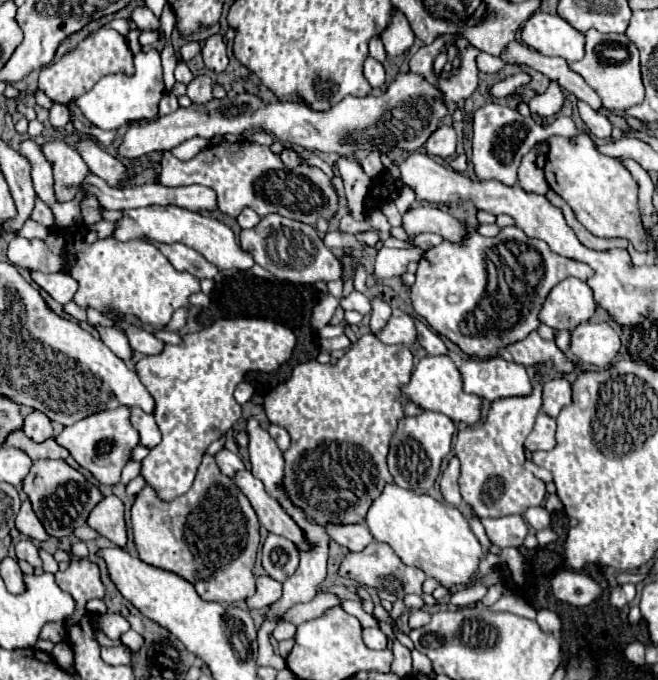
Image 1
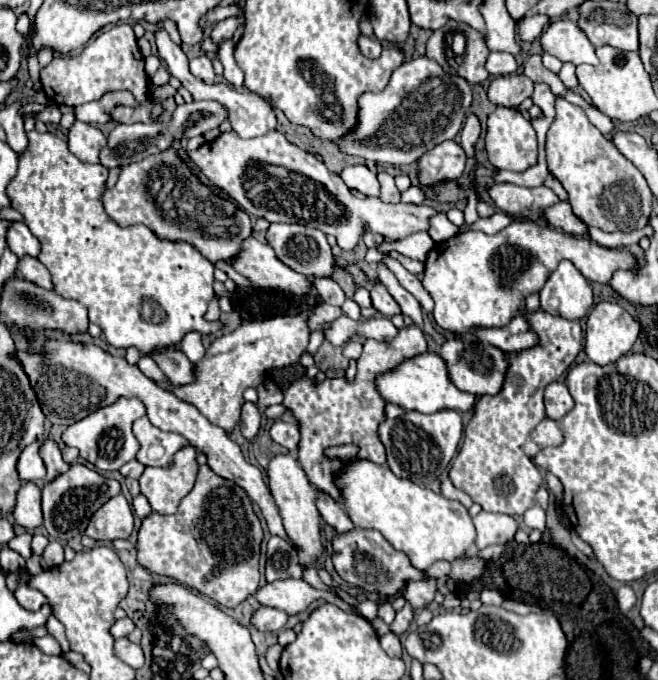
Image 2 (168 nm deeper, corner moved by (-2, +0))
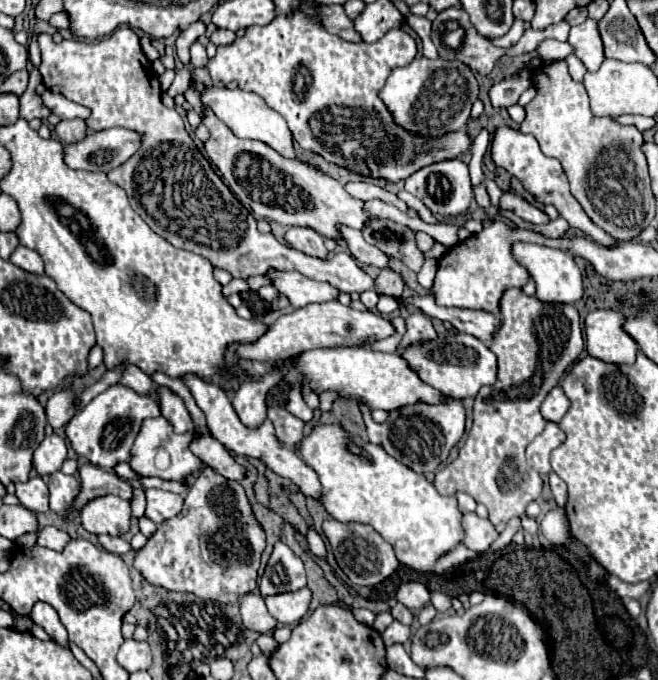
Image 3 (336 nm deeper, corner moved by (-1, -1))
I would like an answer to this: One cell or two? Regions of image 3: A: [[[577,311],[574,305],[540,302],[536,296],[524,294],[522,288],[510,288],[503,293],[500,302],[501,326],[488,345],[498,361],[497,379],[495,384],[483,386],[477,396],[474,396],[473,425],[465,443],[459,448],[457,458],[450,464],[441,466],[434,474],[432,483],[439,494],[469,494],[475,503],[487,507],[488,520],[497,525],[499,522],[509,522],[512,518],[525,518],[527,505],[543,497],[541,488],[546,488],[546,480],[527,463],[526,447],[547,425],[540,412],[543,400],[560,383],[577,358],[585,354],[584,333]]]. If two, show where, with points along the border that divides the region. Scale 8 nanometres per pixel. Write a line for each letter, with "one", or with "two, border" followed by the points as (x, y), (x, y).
A: one

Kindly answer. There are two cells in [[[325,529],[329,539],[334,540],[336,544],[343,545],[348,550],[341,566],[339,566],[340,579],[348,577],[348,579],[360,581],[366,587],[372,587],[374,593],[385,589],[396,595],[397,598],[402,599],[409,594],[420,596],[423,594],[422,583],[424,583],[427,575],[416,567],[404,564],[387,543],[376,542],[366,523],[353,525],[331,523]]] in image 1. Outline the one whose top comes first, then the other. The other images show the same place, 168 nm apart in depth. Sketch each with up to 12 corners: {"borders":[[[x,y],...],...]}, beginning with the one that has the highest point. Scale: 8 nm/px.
{"borders":[[[331,523],[329,539],[351,553],[375,541],[366,523]],[[375,540],[347,552],[348,577],[403,599],[421,596],[427,575]]]}

